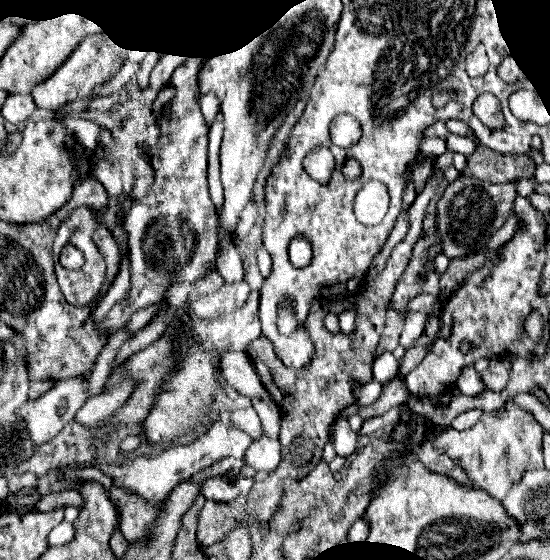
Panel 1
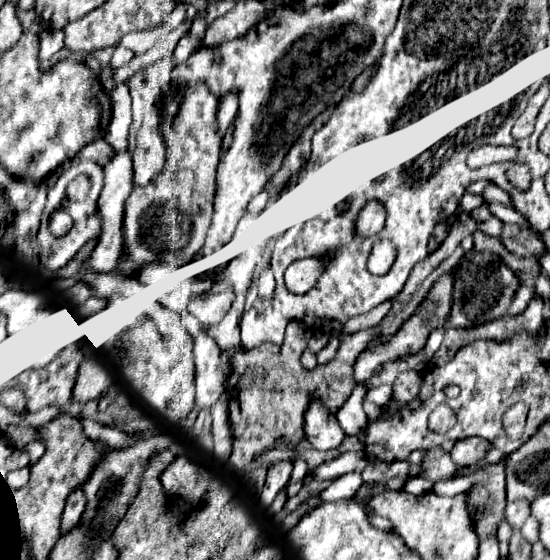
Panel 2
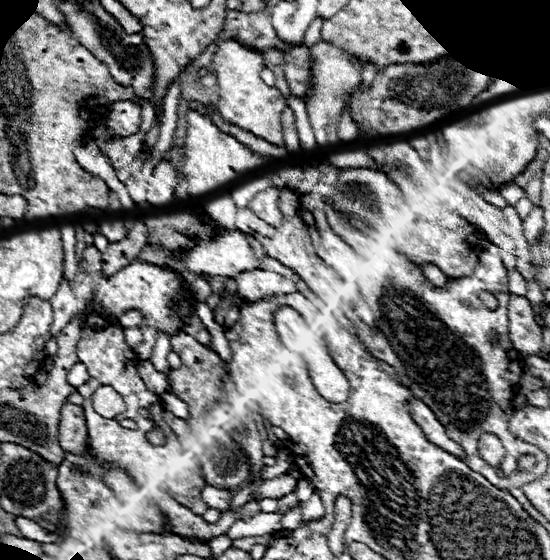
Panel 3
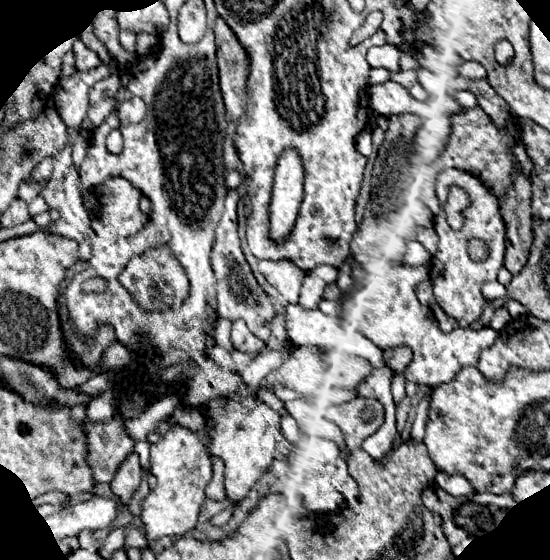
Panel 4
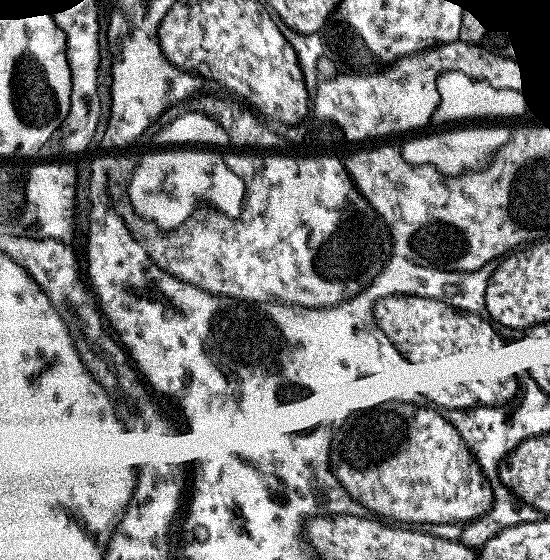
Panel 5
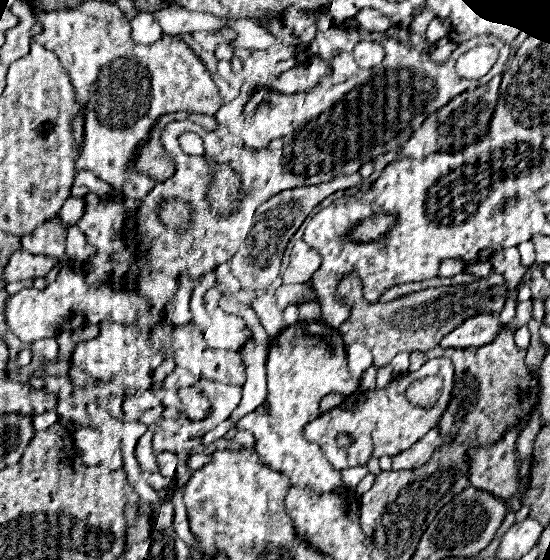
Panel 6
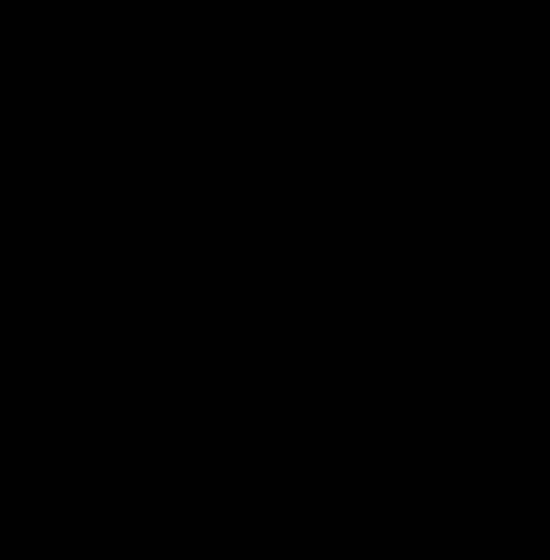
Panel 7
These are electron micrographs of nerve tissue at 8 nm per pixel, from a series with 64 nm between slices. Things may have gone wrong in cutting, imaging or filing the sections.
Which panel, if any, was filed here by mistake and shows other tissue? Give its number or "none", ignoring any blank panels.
5

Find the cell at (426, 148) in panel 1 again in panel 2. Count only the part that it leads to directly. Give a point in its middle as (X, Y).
(470, 202)

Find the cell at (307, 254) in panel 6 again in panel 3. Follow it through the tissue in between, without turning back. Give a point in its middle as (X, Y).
(252, 285)

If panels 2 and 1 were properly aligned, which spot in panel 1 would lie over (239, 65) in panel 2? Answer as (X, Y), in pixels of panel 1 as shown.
(207, 87)

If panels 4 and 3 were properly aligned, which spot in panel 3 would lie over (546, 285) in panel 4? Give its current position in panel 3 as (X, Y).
(34, 411)

